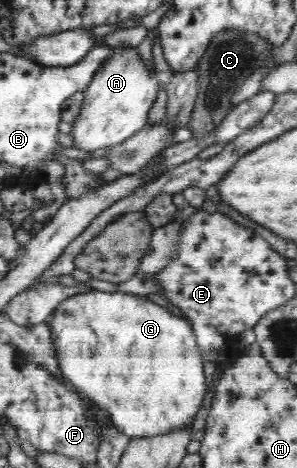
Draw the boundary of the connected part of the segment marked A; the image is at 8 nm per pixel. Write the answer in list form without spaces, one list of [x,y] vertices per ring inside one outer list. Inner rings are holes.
[[[118,47],[114,55],[108,56],[108,63],[103,61],[102,67],[95,72],[94,79],[83,91],[82,107],[70,133],[74,139],[74,148],[93,152],[130,139],[148,122],[148,111],[154,107],[160,95],[158,85],[160,81],[150,77],[146,65],[140,63],[136,49]]]

